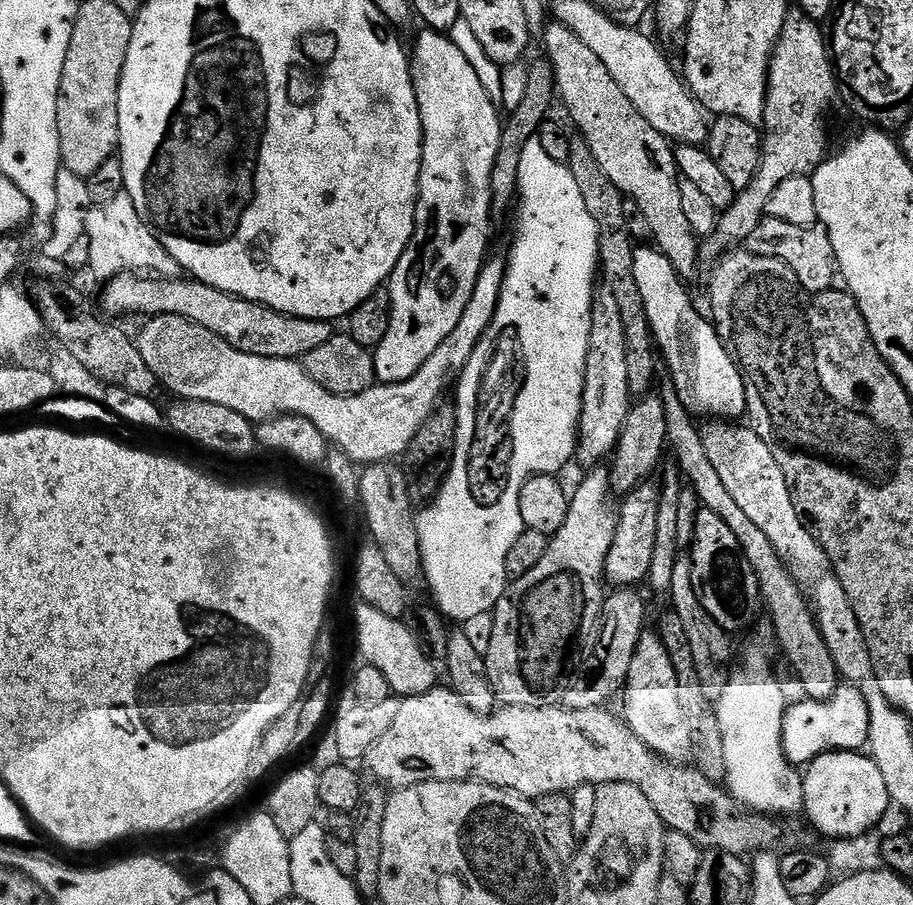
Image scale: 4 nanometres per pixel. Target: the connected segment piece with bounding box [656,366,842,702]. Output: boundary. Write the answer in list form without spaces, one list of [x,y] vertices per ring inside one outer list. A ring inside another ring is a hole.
[[[657,367],[656,380],[658,388],[660,384],[658,395],[666,412],[667,447],[676,455],[674,457],[676,467],[680,469],[683,479],[687,481],[690,488],[696,492],[699,503],[707,511],[718,514],[718,518],[722,518],[722,522],[726,522],[726,526],[730,526],[730,530],[734,530],[734,538],[738,538],[738,542],[758,578],[762,608],[763,611],[768,611],[768,616],[772,619],[772,632],[776,635],[776,644],[780,647],[781,654],[788,659],[788,664],[792,667],[792,672],[796,675],[801,690],[809,696],[807,699],[809,701],[816,700],[815,702],[831,699],[837,688],[840,687],[842,677],[836,669],[834,658],[831,657],[830,650],[827,649],[819,626],[816,624],[816,617],[813,615],[809,601],[766,534],[750,520],[747,514],[742,512],[740,506],[734,502],[733,497],[726,490],[722,480],[718,478],[718,473],[710,463],[705,447],[702,446],[697,421],[692,413],[686,410],[686,406],[682,406],[682,398],[678,398],[678,390],[674,386],[672,377],[668,375],[667,367]]]

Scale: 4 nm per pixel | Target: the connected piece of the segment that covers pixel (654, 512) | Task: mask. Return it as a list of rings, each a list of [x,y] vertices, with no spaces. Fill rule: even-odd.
[[[643,482],[619,501],[614,540],[610,542],[610,554],[606,558],[604,574],[612,586],[636,586],[647,581],[650,558],[654,558],[654,534],[658,532],[658,506],[660,490],[655,483]]]

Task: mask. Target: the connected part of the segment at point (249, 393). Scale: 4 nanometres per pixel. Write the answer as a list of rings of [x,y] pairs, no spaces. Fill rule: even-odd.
[[[489,255],[485,259],[482,270],[478,274],[478,282],[474,282],[474,294],[470,294],[470,302],[466,302],[466,310],[462,310],[462,318],[458,318],[458,326],[450,330],[450,338],[426,358],[426,362],[410,378],[397,384],[377,383],[367,388],[362,394],[353,396],[335,396],[330,394],[318,382],[314,382],[306,374],[303,363],[295,360],[279,360],[278,358],[258,358],[254,354],[242,354],[242,350],[234,350],[230,342],[222,342],[218,334],[210,334],[206,326],[198,326],[193,320],[181,316],[154,316],[135,337],[138,350],[146,366],[154,370],[157,381],[164,384],[173,393],[173,397],[182,400],[201,400],[202,402],[218,402],[218,406],[226,406],[229,410],[238,410],[253,422],[273,420],[275,416],[301,416],[314,422],[329,445],[340,448],[357,466],[383,464],[403,457],[404,452],[414,442],[414,434],[422,430],[426,418],[430,418],[438,405],[445,399],[444,391],[454,377],[463,372],[470,362],[470,354],[478,346],[482,334],[488,329],[488,323],[498,310],[498,298],[502,294],[504,269],[506,260],[503,255]]]

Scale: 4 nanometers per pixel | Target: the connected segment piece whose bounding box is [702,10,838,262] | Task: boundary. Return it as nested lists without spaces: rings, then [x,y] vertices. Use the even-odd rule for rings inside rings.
[[[799,10],[789,11],[789,14],[784,19],[784,25],[782,26],[778,38],[776,39],[776,45],[772,51],[772,57],[768,63],[768,89],[766,90],[766,110],[764,111],[764,123],[762,125],[762,151],[760,153],[760,169],[755,178],[750,182],[750,186],[739,189],[736,194],[736,201],[729,206],[729,208],[723,209],[719,213],[716,228],[713,229],[711,236],[707,237],[702,244],[702,256],[705,261],[715,261],[717,258],[724,255],[725,252],[735,249],[737,246],[743,245],[750,238],[750,234],[754,234],[754,226],[758,226],[758,222],[765,215],[768,207],[768,199],[770,194],[774,194],[774,190],[782,183],[786,178],[791,176],[807,176],[811,177],[812,173],[816,171],[816,168],[825,160],[829,155],[830,147],[828,148],[828,124],[824,121],[824,111],[831,106],[832,103],[837,103],[838,100],[838,77],[834,71],[834,65],[832,57],[830,55],[829,45],[826,43],[826,36],[820,33],[821,25],[817,21],[813,20],[811,16],[807,16],[805,12]]]

